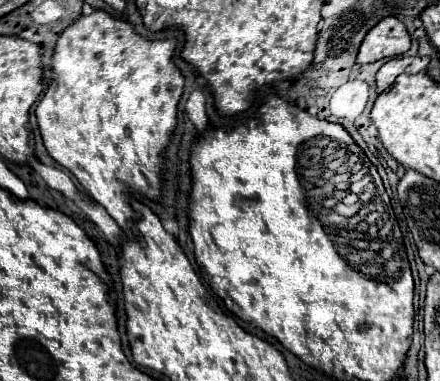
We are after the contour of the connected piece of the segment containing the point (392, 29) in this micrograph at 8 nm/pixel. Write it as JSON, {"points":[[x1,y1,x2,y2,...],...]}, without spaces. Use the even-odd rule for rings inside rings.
{"points":[[386,17,376,27,372,27,364,37,356,63,366,65,378,59,398,57,404,55,408,49,410,49,410,35,404,23,398,21,396,17]]}

